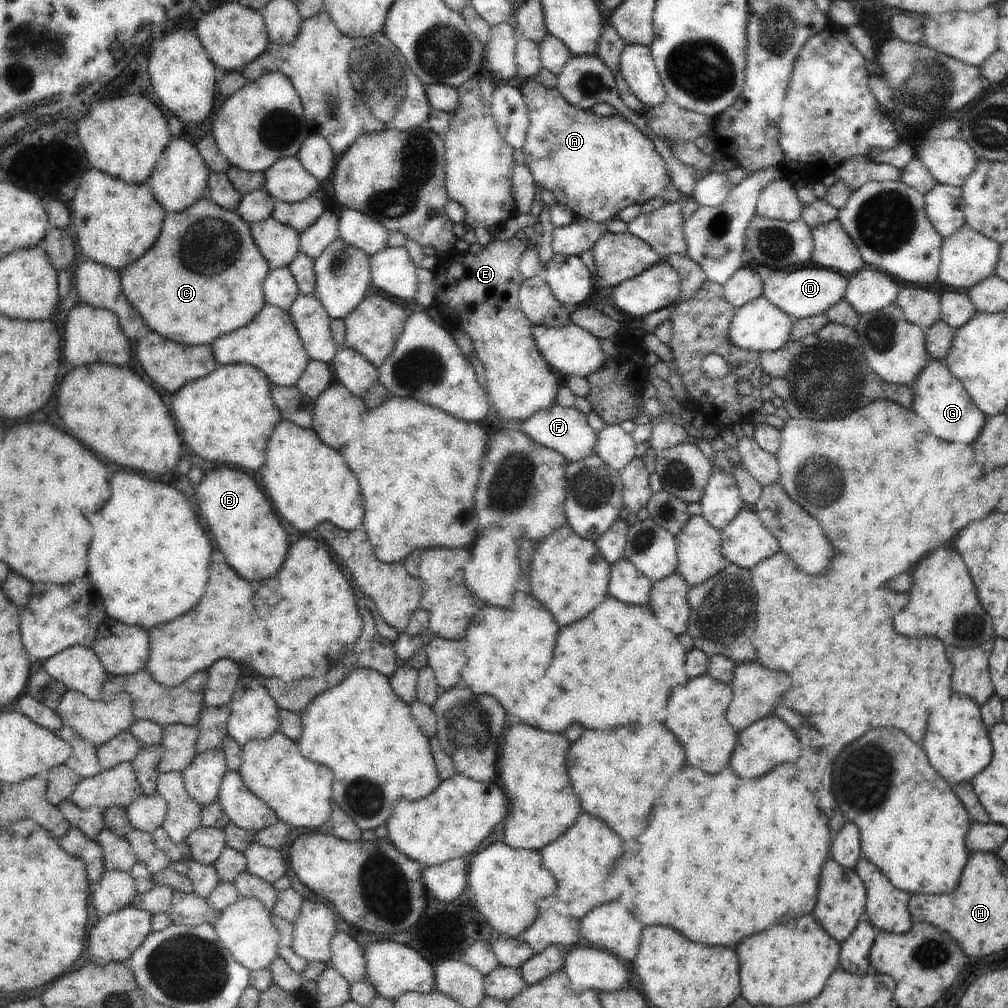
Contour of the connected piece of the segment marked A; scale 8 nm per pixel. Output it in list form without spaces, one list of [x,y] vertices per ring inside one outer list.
[[[534,79],[526,81],[519,89],[529,112],[529,125],[523,146],[524,164],[530,169],[535,182],[553,192],[557,202],[567,206],[576,218],[604,223],[623,208],[642,205],[646,200],[662,198],[670,202],[679,197],[680,193],[672,184],[664,159],[656,151],[654,143],[623,115],[616,113],[602,117],[594,111],[572,106],[564,100],[558,89],[548,89]]]

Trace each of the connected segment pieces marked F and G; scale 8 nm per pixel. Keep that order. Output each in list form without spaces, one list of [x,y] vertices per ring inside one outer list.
[[[554,403],[552,407],[538,411],[529,419],[518,421],[518,428],[532,438],[534,442],[559,452],[569,462],[579,461],[594,454],[594,448],[597,444],[596,432],[588,426],[586,415],[582,414],[580,410],[576,410],[576,407],[564,407]]]
[[[931,359],[909,387],[914,393],[912,410],[922,420],[926,420],[926,424],[930,428],[930,434],[934,434],[942,440],[970,444],[972,438],[975,439],[981,428],[984,427],[983,424],[986,422],[987,416],[973,403],[969,392],[948,370],[942,360]]]

